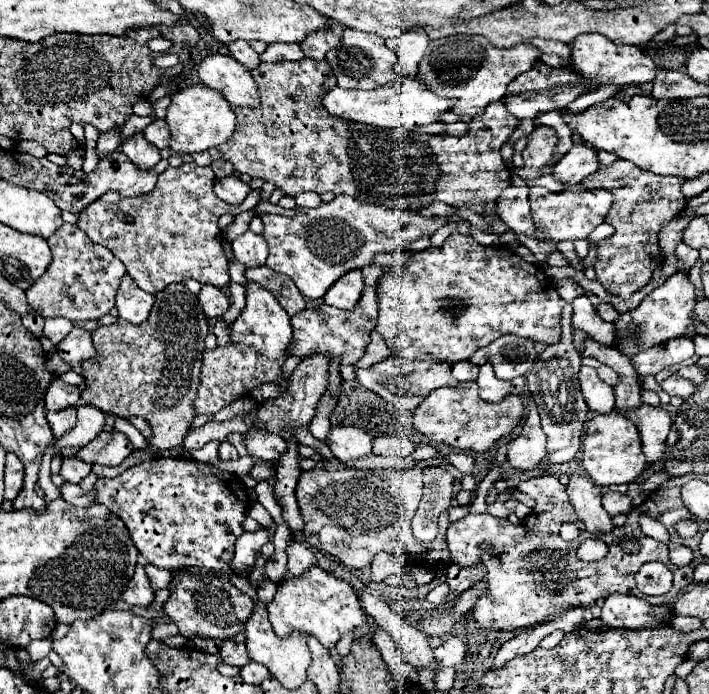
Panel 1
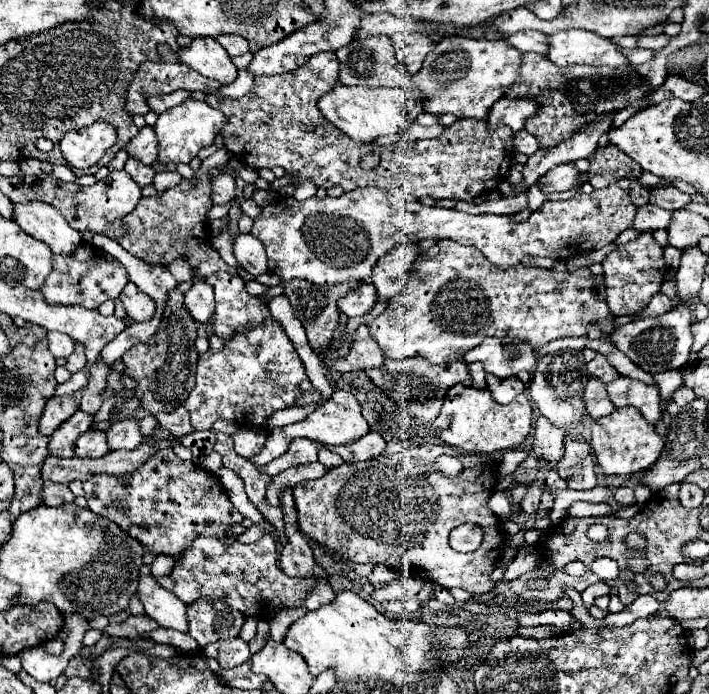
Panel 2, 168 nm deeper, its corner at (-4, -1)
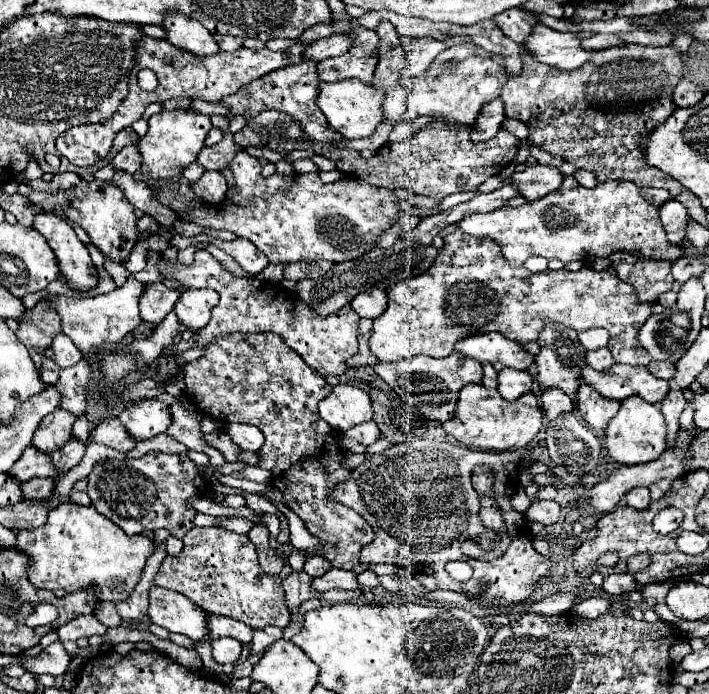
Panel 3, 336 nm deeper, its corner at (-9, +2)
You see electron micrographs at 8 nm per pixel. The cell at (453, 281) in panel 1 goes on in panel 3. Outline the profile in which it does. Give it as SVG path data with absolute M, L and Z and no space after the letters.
M456 230L444 236L444 246L438 250L438 258L430 270L420 276L398 282L388 294L388 308L382 316L374 320L370 350L380 362L396 362L402 358L412 358L418 354L432 358L446 358L452 354L456 340L468 334L486 334L500 332L508 340L530 342L538 340L544 322L552 320L558 324L568 324L576 332L588 328L606 328L610 332L612 356L622 364L648 364L650 354L638 342L640 326L652 316L654 302L640 302L632 286L622 282L614 272L596 272L592 268L582 268L578 272L572 270L544 270L530 272L526 268L512 268L506 264L500 246L490 238L476 238L462 230Z

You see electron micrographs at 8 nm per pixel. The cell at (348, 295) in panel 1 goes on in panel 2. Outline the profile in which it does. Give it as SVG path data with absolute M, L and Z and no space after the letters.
M359 283L355 289L349 289L349 293L337 301L337 307L347 317L357 317L369 313L375 301L375 287L371 283Z

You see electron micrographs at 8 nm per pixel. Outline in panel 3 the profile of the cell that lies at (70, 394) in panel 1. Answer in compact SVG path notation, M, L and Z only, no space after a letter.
M54 410L50 412L40 424L38 430L34 432L32 438L32 446L36 450L42 450L46 454L52 454L56 450L60 450L72 436L72 424L74 424L74 416L66 410Z

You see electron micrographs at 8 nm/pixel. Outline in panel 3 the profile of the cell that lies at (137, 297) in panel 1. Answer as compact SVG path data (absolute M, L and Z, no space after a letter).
M162 282L148 284L144 290L144 298L140 298L140 314L144 322L160 324L168 312L174 310L180 292L164 286Z

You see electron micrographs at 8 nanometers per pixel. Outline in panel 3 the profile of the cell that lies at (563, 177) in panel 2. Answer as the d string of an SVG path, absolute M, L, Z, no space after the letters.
M536 164L532 168L526 168L524 172L514 172L510 178L510 186L526 200L538 200L546 196L548 192L556 190L562 184L562 174L554 166L542 166Z

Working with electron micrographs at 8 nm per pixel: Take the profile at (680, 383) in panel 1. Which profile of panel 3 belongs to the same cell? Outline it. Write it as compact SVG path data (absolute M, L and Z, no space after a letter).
M652 360L648 364L648 370L658 376L658 378L664 378L664 380L670 380L672 374L674 374L674 364L672 362L658 362L658 360Z

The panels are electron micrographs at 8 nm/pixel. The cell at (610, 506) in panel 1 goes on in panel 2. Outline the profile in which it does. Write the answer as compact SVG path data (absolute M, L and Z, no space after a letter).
M619 487L619 489L615 491L615 501L617 501L621 507L627 507L627 505L633 505L633 503L635 503L635 495L633 495L631 489Z

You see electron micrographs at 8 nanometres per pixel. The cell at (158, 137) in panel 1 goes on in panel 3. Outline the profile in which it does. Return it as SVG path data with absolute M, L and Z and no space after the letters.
M136 144L122 148L114 158L112 158L112 166L116 170L124 170L128 174L136 174L140 170L140 156L136 154Z

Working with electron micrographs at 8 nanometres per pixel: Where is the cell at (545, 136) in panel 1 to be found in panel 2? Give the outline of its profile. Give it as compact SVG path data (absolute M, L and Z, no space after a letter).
M525 129L519 131L519 133L515 133L513 137L515 137L515 151L525 153L527 157L531 157L531 155L539 149L539 141L537 141L537 137L531 135L531 133L527 133Z

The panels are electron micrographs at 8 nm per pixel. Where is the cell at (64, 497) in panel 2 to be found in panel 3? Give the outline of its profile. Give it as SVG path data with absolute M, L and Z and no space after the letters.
M32 478L28 482L22 482L20 488L22 488L22 494L28 498L28 500L44 500L50 492L52 492L52 482L48 478Z

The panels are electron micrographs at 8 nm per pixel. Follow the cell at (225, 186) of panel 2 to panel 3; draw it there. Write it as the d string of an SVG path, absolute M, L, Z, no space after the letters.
M206 170L196 182L190 184L190 188L194 190L196 196L204 198L206 202L222 202L224 194L228 190L228 184L226 184L226 178L222 172Z

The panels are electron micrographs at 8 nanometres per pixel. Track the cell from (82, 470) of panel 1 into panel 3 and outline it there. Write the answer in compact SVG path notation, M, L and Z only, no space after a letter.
M118 418L100 422L98 428L92 432L92 442L102 442L120 452L130 452L136 446L136 440L126 432L126 428L122 428L122 422Z

